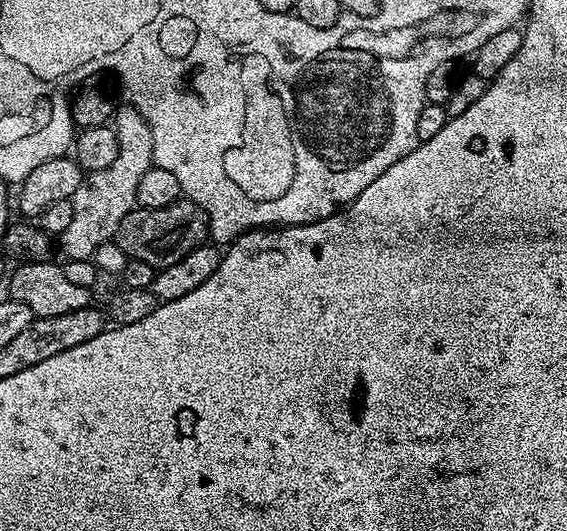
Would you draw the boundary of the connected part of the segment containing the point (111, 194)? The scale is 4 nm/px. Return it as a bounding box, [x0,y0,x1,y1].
[57,104,153,260]

